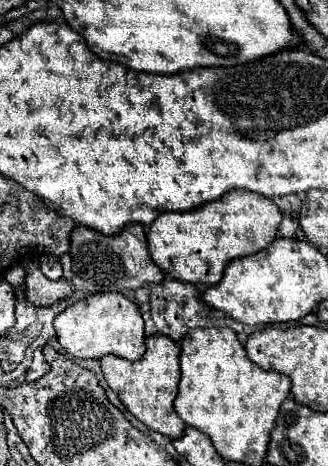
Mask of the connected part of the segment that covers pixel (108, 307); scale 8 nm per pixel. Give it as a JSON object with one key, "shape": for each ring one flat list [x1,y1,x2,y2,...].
{"shape":[[99,292,77,300,57,314,53,328,63,350,75,358,101,358,113,354,125,360,139,360,145,354,145,332,139,306,119,292]]}

